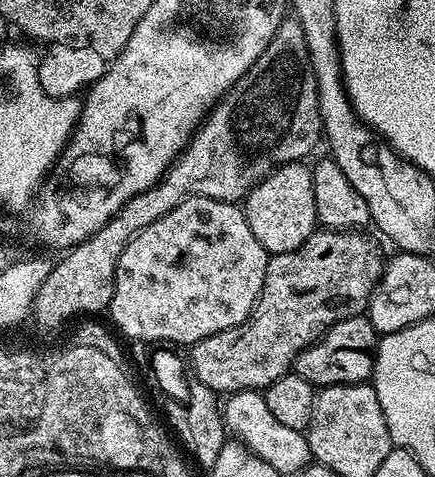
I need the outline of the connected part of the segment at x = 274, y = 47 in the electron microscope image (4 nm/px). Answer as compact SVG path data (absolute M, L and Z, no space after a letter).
M284 20L279 31L269 40L265 52L257 56L257 60L243 74L243 79L235 83L204 117L201 125L191 135L191 141L183 149L163 175L162 180L151 186L145 192L133 196L119 209L119 213L111 217L93 236L86 238L79 245L71 247L62 255L58 263L52 265L49 276L37 288L33 305L33 319L43 330L55 330L66 324L70 318L78 314L95 314L98 310L106 311L111 304L115 291L115 269L117 260L121 260L121 252L149 224L161 220L177 204L187 198L212 198L222 202L242 203L247 194L262 178L267 177L277 166L287 162L303 162L306 154L315 146L315 141L321 138L323 121L319 115L319 93L313 76L313 68L309 60L309 52L305 48L305 36L301 32L301 24L297 20Z

